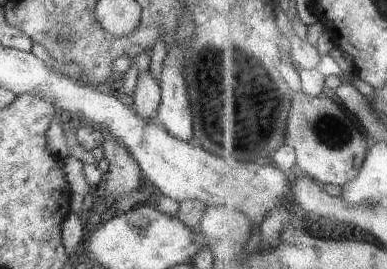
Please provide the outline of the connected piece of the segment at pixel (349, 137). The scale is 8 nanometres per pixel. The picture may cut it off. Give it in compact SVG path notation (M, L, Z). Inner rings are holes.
M304 90L294 93L287 137L287 144L296 150L298 167L323 185L333 183L344 188L355 181L368 156L366 136L343 107L327 97L311 97Z

